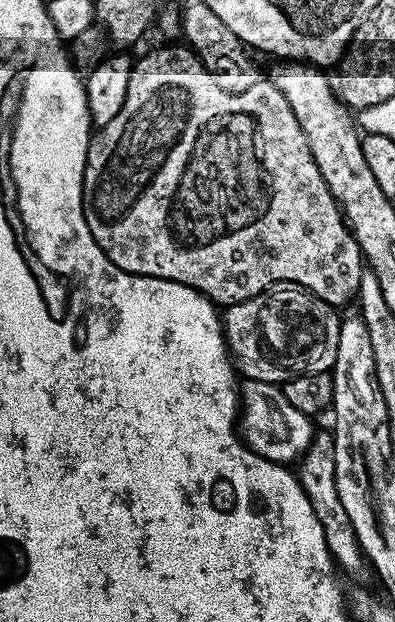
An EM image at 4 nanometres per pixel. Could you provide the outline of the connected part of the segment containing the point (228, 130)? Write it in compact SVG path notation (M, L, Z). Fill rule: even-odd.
M166 46L170 47L150 51L142 60L134 63L128 77L128 93L124 97L124 105L120 105L120 113L116 113L108 125L97 128L90 136L82 204L88 229L96 245L100 245L100 249L104 249L106 256L120 269L133 275L151 275L157 279L188 285L215 305L229 305L251 299L266 291L273 283L300 285L336 309L349 299L351 302L360 289L360 277L364 270L362 250L358 248L358 242L342 218L342 211L312 157L308 137L304 137L304 129L300 129L300 121L296 121L296 113L292 113L284 93L280 93L278 86L266 77L259 78L258 83L252 85L252 89L244 89L244 93L228 93L216 85L212 73L208 73L208 69L189 46Z

